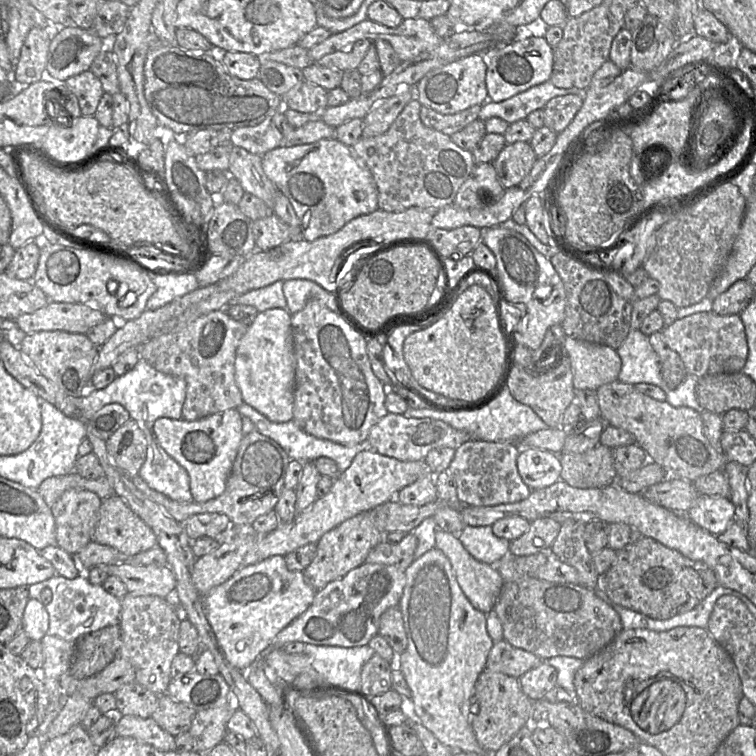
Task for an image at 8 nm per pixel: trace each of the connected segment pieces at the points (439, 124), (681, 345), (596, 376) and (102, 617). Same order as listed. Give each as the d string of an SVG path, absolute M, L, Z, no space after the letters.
M474 105L461 112L444 115L429 107L421 106L420 119L425 126L451 136L478 119L481 107L481 105Z
M713 312L696 313L677 319L661 331L663 341L681 358L687 374L697 378L706 375L742 371L748 358L744 324L739 315L720 316Z
M566 336L564 348L570 358L576 391L596 391L602 385L618 380L622 363L617 351L611 347Z
M84 573L74 579L56 574L45 581L29 585L27 589L30 598L40 600L40 592L44 588L52 591L52 599L45 605L49 615L47 634L51 636L76 641L81 635L119 624L121 599L108 593L102 585L91 584Z

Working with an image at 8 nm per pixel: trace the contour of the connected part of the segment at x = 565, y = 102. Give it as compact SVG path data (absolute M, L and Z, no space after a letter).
M583 94L552 98L544 107L544 126L560 133L572 122L583 105Z

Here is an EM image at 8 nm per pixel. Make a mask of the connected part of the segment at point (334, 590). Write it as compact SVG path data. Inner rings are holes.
M365 562L360 566L350 570L343 578L336 579L334 581L329 582L324 588L318 590L315 594L314 600L310 607L294 619L288 626L286 626L283 630L281 630L276 637L274 638L272 644L263 650L260 654L260 660L263 660L264 664L264 657L273 649L275 648L283 648L289 642L303 642L305 644L314 644L314 645L326 645L326 646L340 646L340 647L359 647L368 645L370 640L378 634L379 632L379 621L381 615L390 607L398 606L403 595L404 587L406 584L406 575L405 571L400 570L399 568L393 565L384 565L384 564L377 564L377 563L368 563Z

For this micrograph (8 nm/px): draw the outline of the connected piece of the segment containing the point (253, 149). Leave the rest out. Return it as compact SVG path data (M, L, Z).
M282 110L257 126L234 129L230 136L231 145L241 147L248 152L263 156L266 152L280 147L285 136L293 130Z

